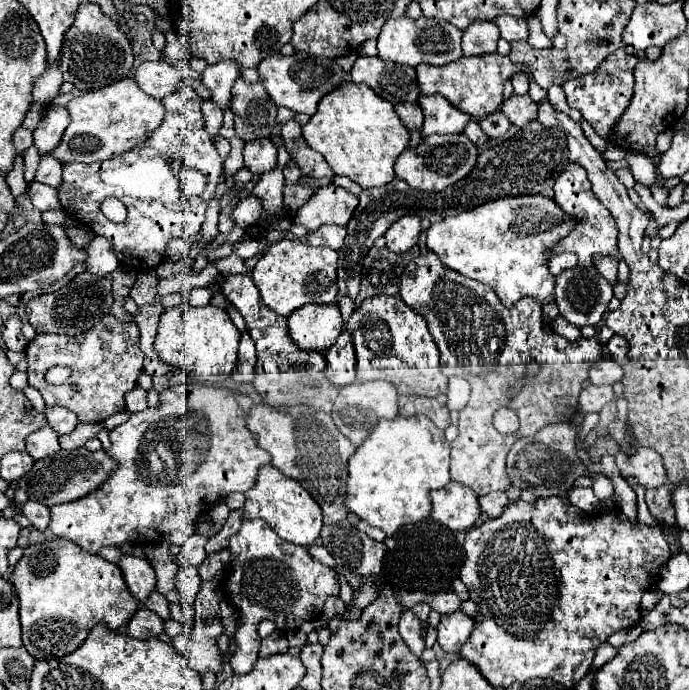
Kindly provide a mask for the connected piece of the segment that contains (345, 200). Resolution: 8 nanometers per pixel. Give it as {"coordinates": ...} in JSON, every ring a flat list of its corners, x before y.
{"coordinates":[[329,184,317,188,313,196,291,216,293,224,301,224,307,230,317,230,321,224,337,224,345,226,351,218,349,210,357,208,357,196,343,190,341,186]]}

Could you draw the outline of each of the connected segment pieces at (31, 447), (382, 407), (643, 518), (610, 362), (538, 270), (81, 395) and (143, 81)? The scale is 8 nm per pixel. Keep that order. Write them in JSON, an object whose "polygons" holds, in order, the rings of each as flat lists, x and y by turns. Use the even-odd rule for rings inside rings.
{"polygons":[[[45,426,27,436,27,452,33,460,41,460,45,456,53,456,55,452,59,452,57,432,51,430,51,426]],[[373,380,373,382,357,382,339,388,339,394,333,404,333,422,341,430,343,436,351,440,353,446,359,446,363,438,367,438,367,432,377,424,379,418,397,418,397,390,391,382]],[[632,486,637,494,637,518,640,522,647,524,647,526,654,526,658,524,655,518,649,512,649,509,645,502,645,488,643,486]],[[603,356,599,358,591,368,589,368,589,382,595,386,601,384,615,384,617,380,621,380,623,376,623,368,611,358,611,356]],[[541,194,499,198,465,210,447,224,431,226,427,230,427,248,433,250,445,266,491,286,507,308,523,296,533,296,539,304,549,304,555,300,555,278,547,268,545,252,567,236,573,224,575,220,571,216]],[[107,314,95,328,77,336,37,334,25,348,29,386,41,392,45,404,65,406,77,414,79,422,103,422,105,418,123,412,125,392,135,388,137,378,143,374,143,352,139,350,139,328,133,322,123,322,113,314],[53,366,71,368,71,376,65,384,53,386,45,380,45,374]],[[157,60,157,62,143,62,135,70,133,78,137,80,139,88,145,94,161,100,181,84,183,72,165,60]]]}

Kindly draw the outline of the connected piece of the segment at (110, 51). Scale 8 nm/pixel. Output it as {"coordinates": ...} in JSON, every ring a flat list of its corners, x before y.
{"coordinates":[[87,2,79,6,75,22,63,38,63,52,59,64,65,82,71,82,81,92,89,92,125,78,133,68,133,50,129,38,123,36,123,32,119,32,119,24,105,16,97,4]]}

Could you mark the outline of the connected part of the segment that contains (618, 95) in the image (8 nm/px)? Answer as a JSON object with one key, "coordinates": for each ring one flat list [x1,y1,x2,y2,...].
{"coordinates":[[621,50,613,52,611,56,607,56,603,60,603,64,585,76,579,76,575,80,569,80,563,84,563,92,567,96,567,104,571,108,577,108,583,118,593,126,593,130,607,140,607,136,611,136,611,128,615,128,615,124,619,122,619,116,623,116,623,112,627,110,627,104,631,102,633,96,633,70,631,66,637,64,637,56,629,56]]}

